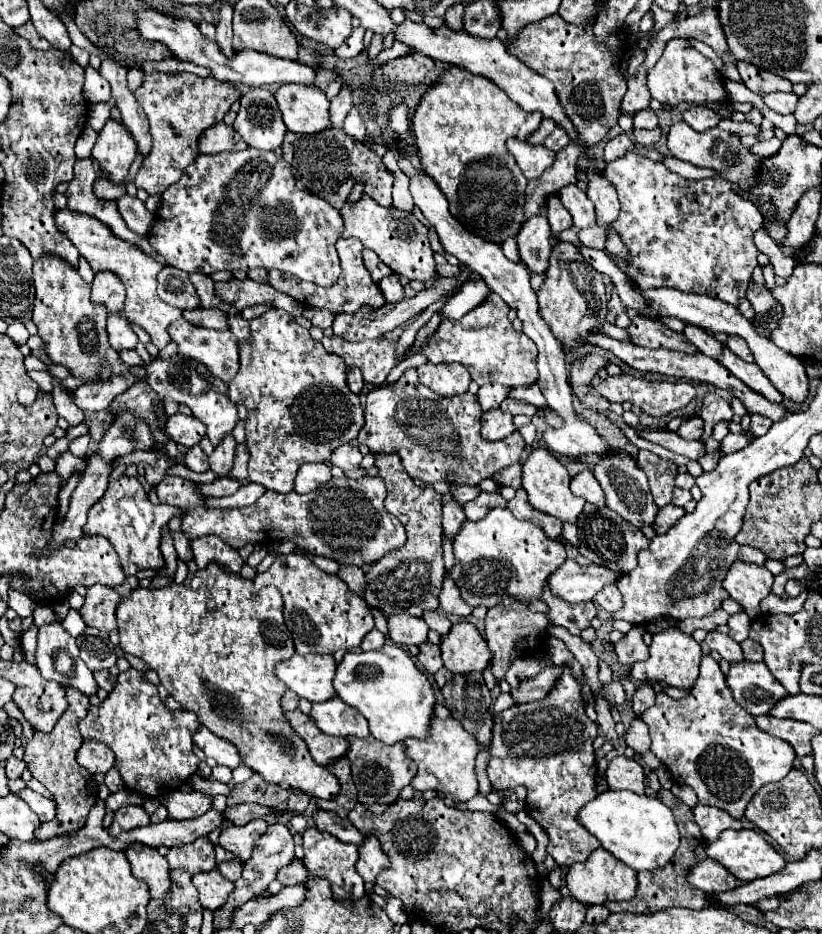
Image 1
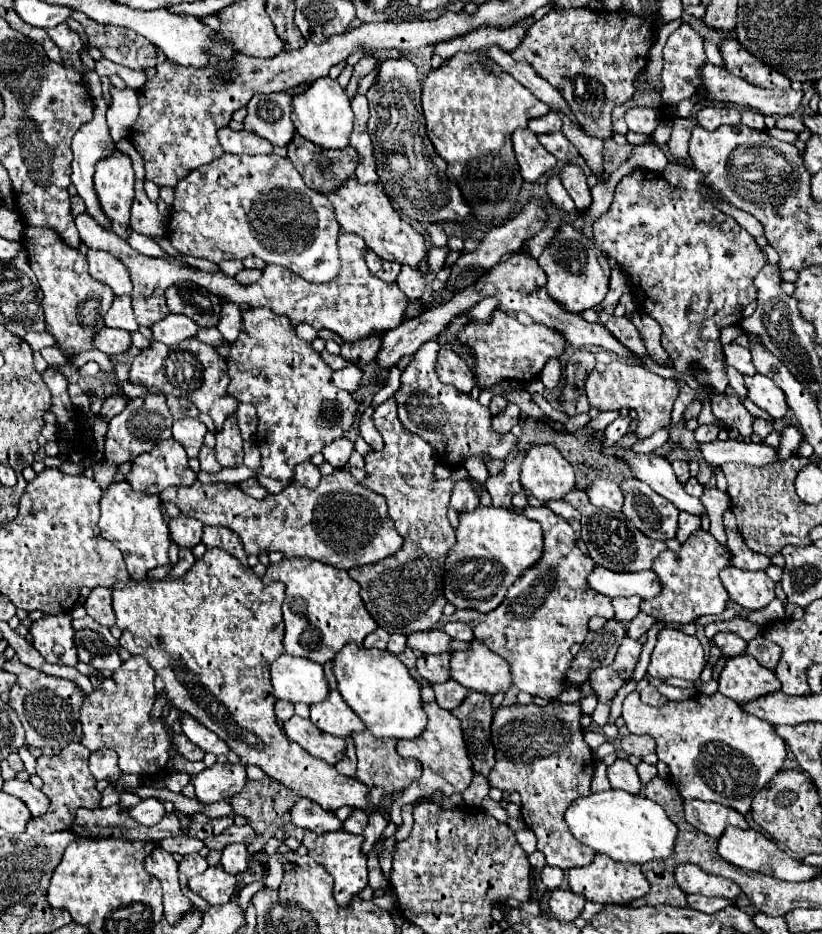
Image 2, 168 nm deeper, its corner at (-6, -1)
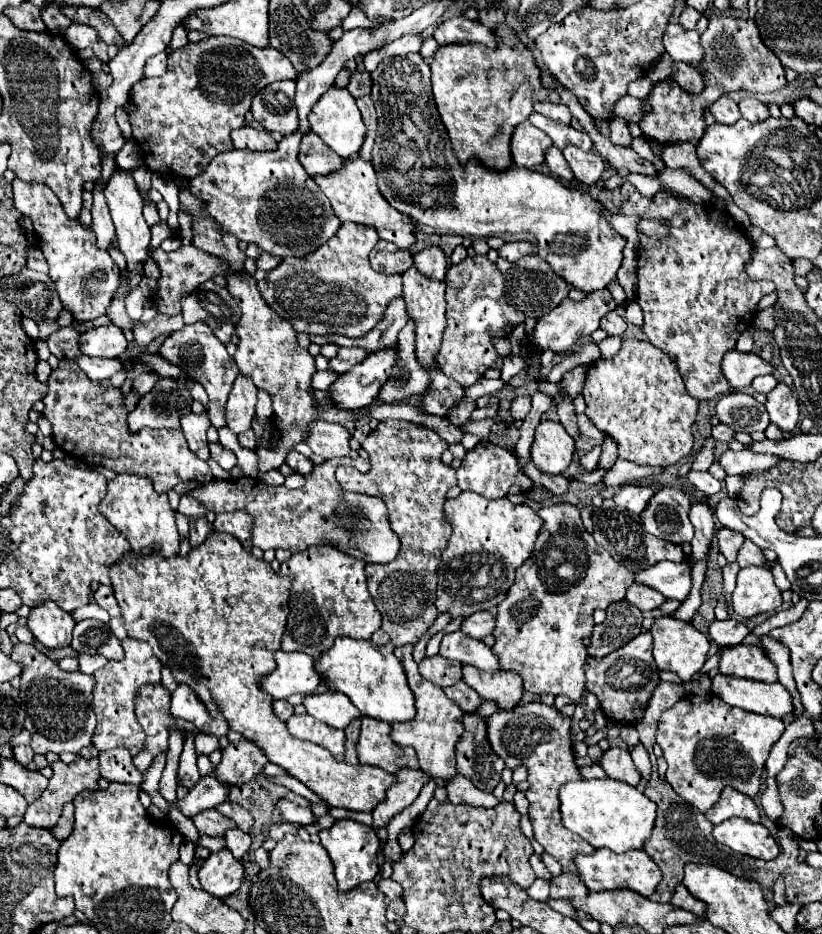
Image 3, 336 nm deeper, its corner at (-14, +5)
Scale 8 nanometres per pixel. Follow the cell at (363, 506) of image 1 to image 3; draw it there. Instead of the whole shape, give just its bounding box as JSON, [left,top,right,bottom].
[188,459,400,563]

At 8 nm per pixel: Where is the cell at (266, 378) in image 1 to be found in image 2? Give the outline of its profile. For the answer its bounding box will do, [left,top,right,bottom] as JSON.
[226,307,358,481]

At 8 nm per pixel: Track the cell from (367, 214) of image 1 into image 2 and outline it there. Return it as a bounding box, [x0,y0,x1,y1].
[328,179,426,267]

